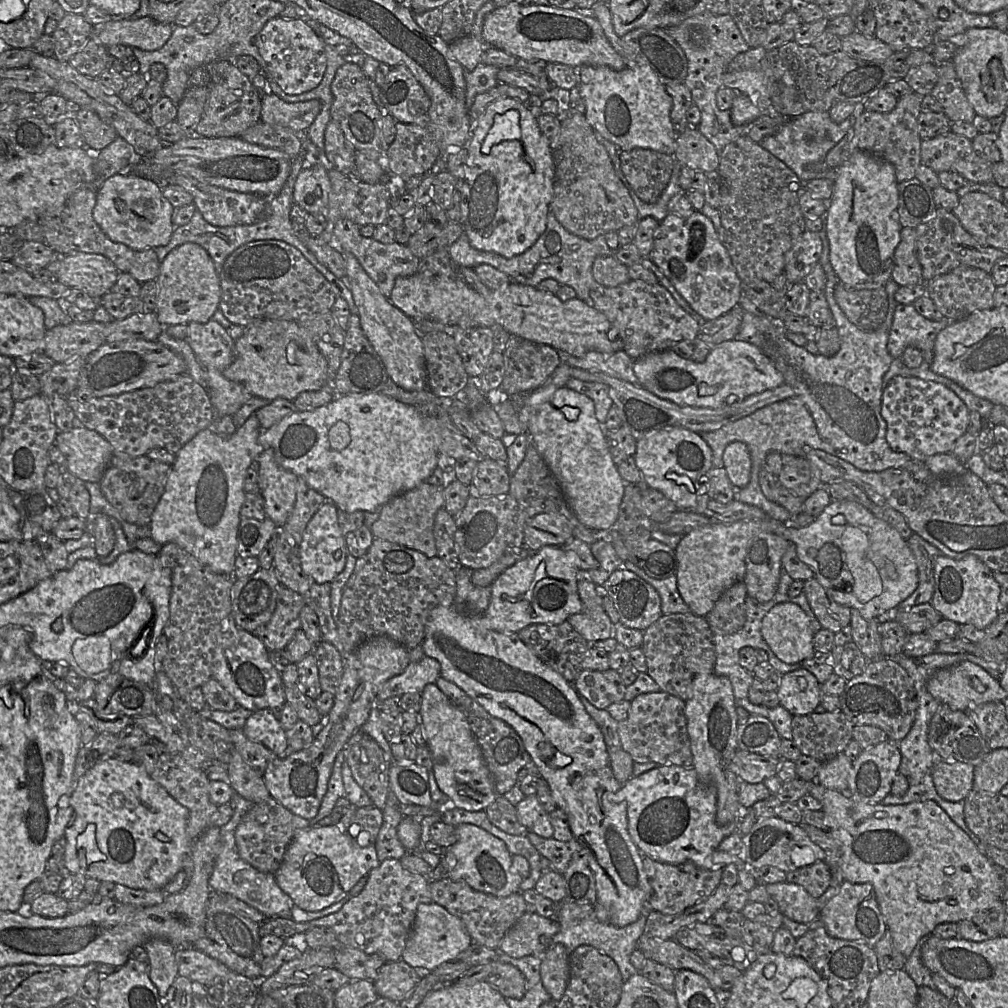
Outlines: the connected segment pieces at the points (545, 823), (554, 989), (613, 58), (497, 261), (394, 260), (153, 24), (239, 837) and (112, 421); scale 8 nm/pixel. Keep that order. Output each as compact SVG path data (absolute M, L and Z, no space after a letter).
M536 795L526 796L515 807L520 823L529 831L543 838L553 836L554 828L549 813L543 808Z
M550 944L541 956L540 976L552 1000L559 1001L569 979L569 952L562 944Z
M510 1L487 14L482 26L482 39L493 47L529 61L557 62L574 68L582 65L606 66L617 71L627 67L607 39L599 21L579 9Z
M551 210L548 213L545 231L522 254L506 258L494 252L477 250L471 246L465 232L450 246L449 253L456 269L460 267L474 268L479 264L488 264L507 274L513 281L533 287L537 287L542 280L551 278L561 285L572 287L577 293L577 298L587 303L590 303L590 292L601 287L592 273L595 258L615 255L615 251L609 248L605 235L591 240L576 236L560 224Z
M338 220L328 244L338 252L346 251L351 253L382 294L389 299L396 279L416 274L421 260L414 256L406 245L399 244L396 241L384 244L374 240L372 237L363 237L359 232L359 227L350 220Z
M150 16L136 20L113 19L94 26L91 38L105 47L119 44L155 51L168 42L174 26L157 22Z
M272 796L255 803L236 828L236 842L240 856L261 872L274 874L282 864L285 852L295 833L312 827L309 820L294 814Z
M182 374L152 387L125 392L117 396L82 397L71 393L66 397L69 406L83 427L101 434L113 447L114 455L125 457L146 456L152 448L163 448L174 455L198 432L212 428L214 408L208 392L188 374Z

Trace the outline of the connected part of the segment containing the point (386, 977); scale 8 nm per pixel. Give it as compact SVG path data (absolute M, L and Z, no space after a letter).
M399 960L382 966L374 986L379 997L400 1003L414 990L419 980L420 971Z

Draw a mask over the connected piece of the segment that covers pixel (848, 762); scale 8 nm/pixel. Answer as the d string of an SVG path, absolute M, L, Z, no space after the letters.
M841 753L823 762L819 768L816 781L828 789L837 790L850 797L848 778L852 768L852 761L852 759Z

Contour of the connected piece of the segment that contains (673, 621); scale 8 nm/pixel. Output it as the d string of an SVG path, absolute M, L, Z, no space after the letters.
M691 613L662 615L656 622L643 631L641 649L646 658L646 673L659 685L661 691L686 701L692 692L692 681L697 674L714 673L716 662L713 632L705 617Z

